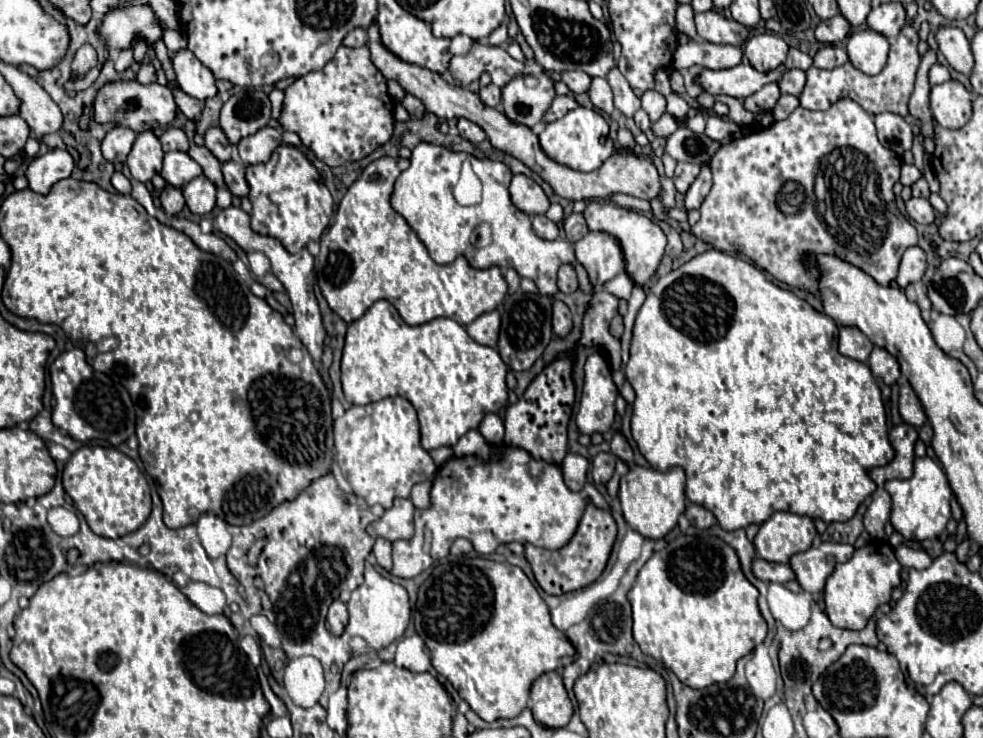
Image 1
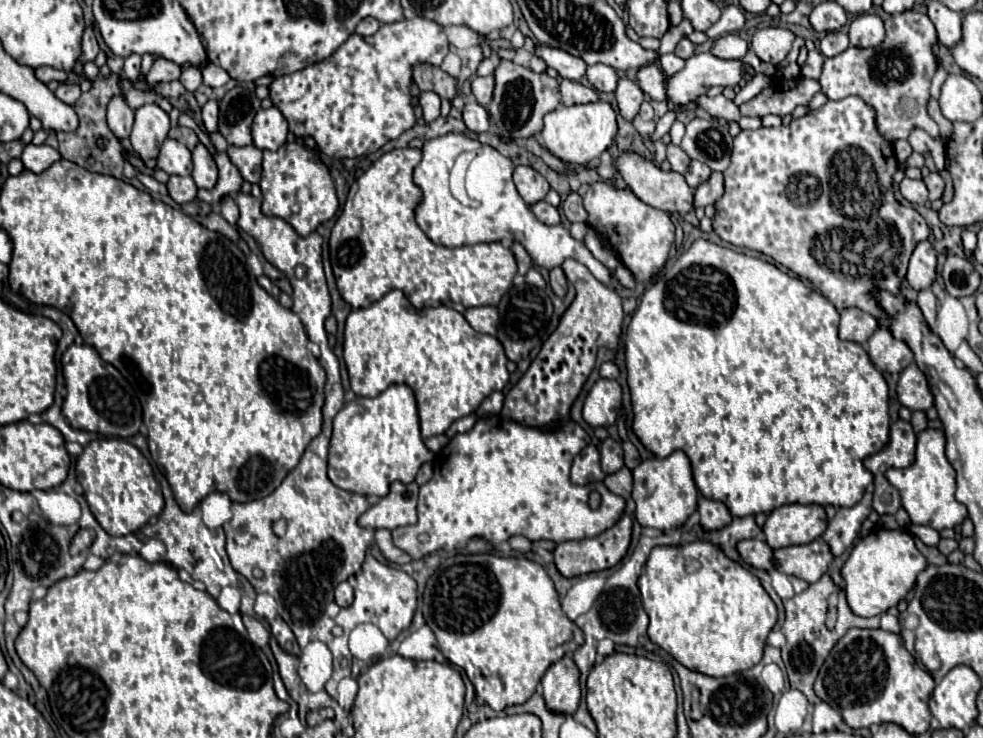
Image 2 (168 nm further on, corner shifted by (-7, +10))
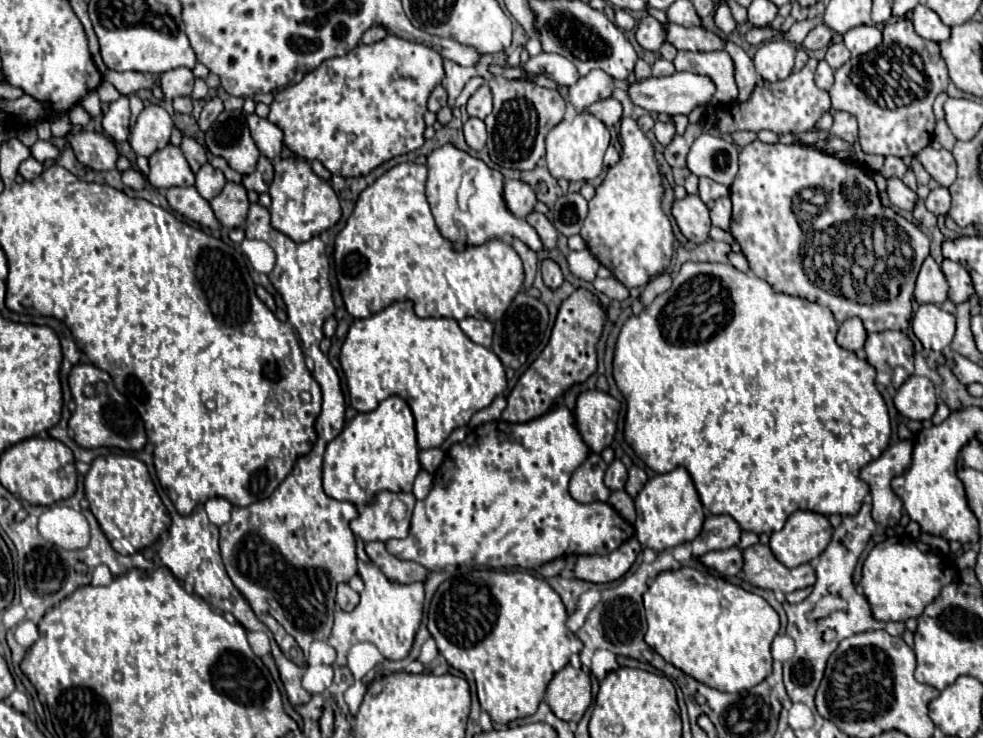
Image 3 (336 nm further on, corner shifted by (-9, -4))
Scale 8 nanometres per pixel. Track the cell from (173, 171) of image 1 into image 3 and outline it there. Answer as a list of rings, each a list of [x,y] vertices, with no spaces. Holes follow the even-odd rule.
[[[168,144],[166,148],[154,152],[150,158],[148,182],[156,190],[168,190],[176,186],[194,186],[194,172],[190,170],[180,148]]]

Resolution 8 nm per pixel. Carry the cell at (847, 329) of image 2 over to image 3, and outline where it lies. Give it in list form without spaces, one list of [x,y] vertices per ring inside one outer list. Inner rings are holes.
[[[848,318],[840,326],[836,342],[838,342],[838,346],[842,346],[850,352],[862,352],[866,338],[868,338],[868,334],[866,334],[866,328],[864,328],[862,320],[860,318]]]

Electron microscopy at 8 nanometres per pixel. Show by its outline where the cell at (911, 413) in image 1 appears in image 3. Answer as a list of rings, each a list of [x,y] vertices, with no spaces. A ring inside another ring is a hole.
[[[910,376],[898,390],[894,404],[910,420],[930,420],[936,412],[936,392],[930,378]]]

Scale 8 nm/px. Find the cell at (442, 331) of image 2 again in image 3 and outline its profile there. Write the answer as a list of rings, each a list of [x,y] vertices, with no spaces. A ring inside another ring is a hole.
[[[410,300],[394,302],[374,316],[356,320],[342,344],[340,366],[346,376],[350,404],[354,410],[372,412],[388,396],[400,396],[408,402],[416,420],[418,446],[422,450],[438,448],[452,430],[466,426],[474,412],[486,408],[496,396],[506,392],[506,372],[492,350],[474,344],[452,318],[418,318]]]

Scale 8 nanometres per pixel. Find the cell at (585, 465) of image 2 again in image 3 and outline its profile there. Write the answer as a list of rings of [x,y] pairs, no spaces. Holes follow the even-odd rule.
[[[590,454],[582,464],[580,468],[572,474],[570,478],[570,496],[578,502],[606,502],[608,496],[610,496],[610,490],[604,486],[602,478],[604,478],[604,470],[606,470],[606,462],[600,458],[600,454]]]

